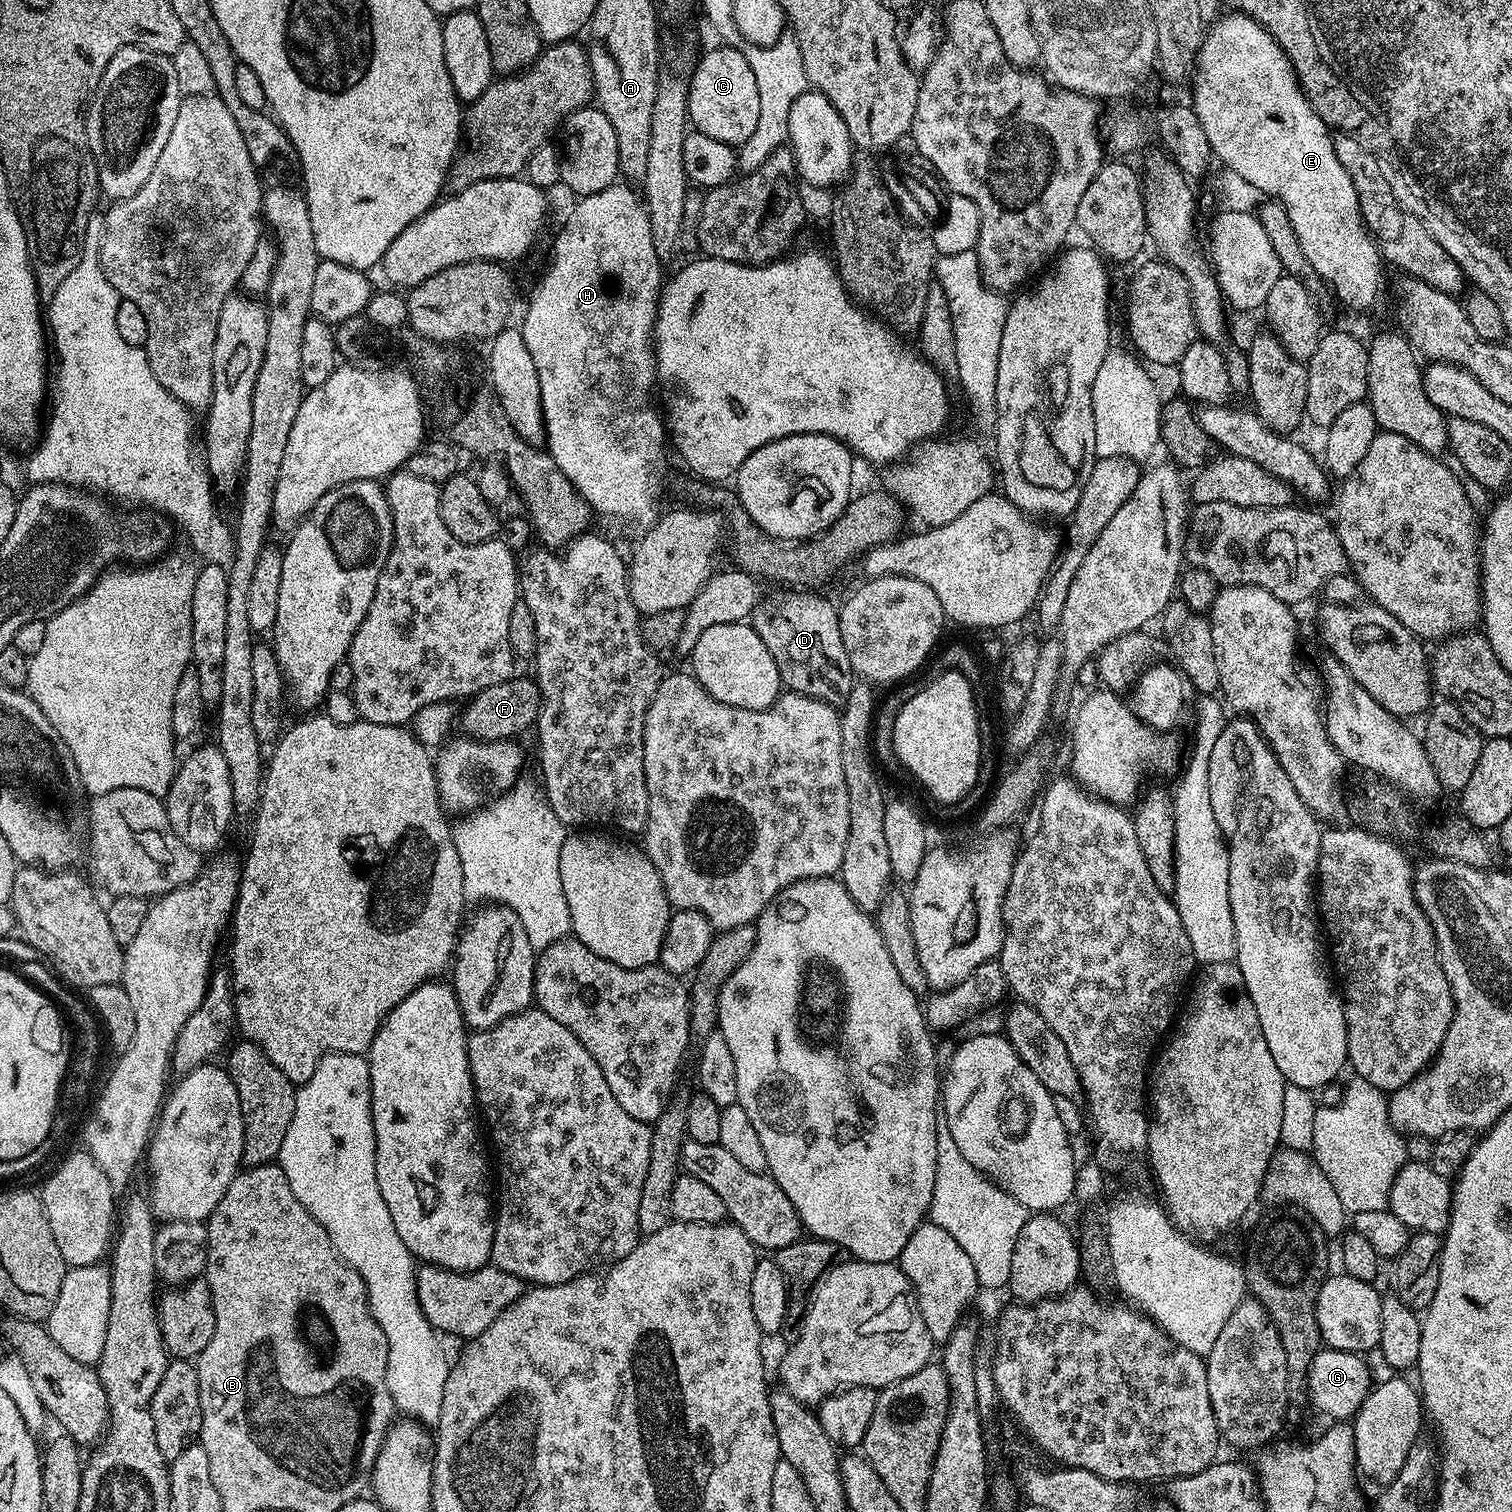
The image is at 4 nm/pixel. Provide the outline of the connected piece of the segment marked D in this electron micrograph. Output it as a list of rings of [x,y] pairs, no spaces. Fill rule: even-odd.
[[[812,590],[781,592],[780,600],[765,599],[757,604],[750,617],[752,628],[766,642],[766,650],[778,666],[781,685],[789,692],[843,706],[854,685],[854,673],[846,646],[842,646],[837,605]]]

